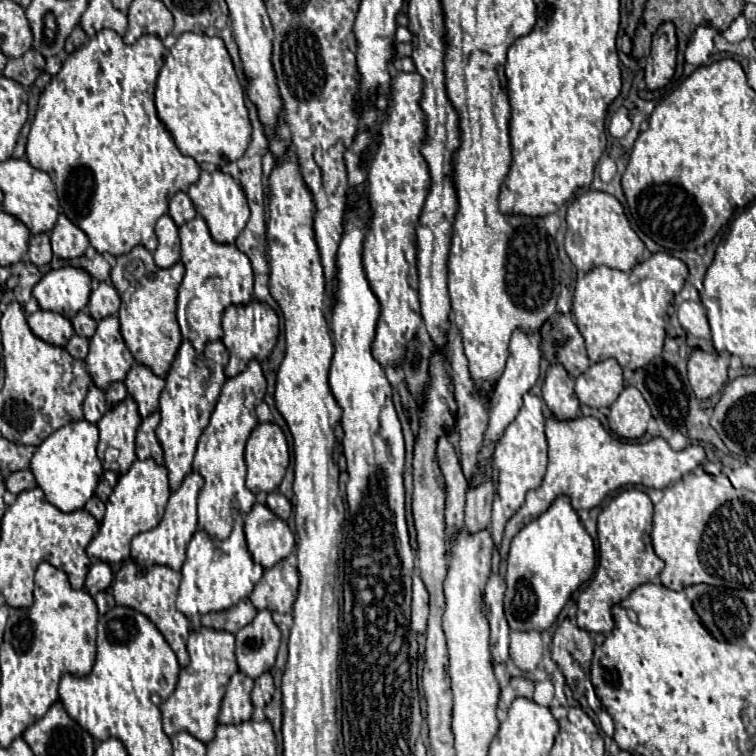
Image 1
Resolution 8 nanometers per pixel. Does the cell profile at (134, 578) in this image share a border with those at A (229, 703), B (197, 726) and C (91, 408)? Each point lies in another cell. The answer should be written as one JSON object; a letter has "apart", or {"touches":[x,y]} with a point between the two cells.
{"A":"apart","B":{"touches":[187,649]},"C":"apart"}

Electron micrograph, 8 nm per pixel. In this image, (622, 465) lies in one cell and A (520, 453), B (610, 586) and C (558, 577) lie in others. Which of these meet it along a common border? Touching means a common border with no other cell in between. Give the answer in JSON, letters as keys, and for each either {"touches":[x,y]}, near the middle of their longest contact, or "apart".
{"A":{"touches":[532,488]},"B":{"touches":[631,486]},"C":{"touches":[532,520]}}

